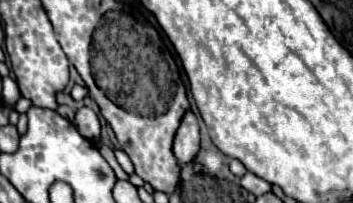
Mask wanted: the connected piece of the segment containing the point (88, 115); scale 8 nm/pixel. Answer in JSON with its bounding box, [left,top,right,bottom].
[74,107,100,143]

